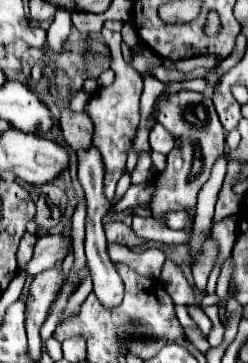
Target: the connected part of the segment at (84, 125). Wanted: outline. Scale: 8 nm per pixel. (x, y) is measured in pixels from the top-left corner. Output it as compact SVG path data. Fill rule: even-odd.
M69 107L61 111L61 133L69 149L87 151L92 144L93 123L85 113L71 113Z

